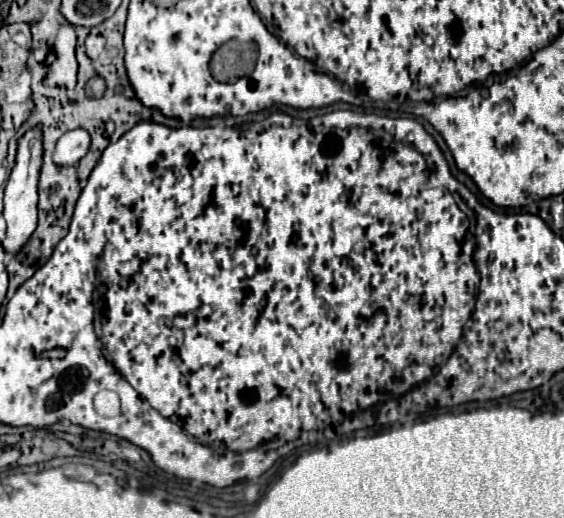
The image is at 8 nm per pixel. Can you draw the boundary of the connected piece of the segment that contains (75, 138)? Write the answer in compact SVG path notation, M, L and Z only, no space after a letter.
M85 130L65 132L55 146L53 162L57 166L75 166L89 150L89 134Z

